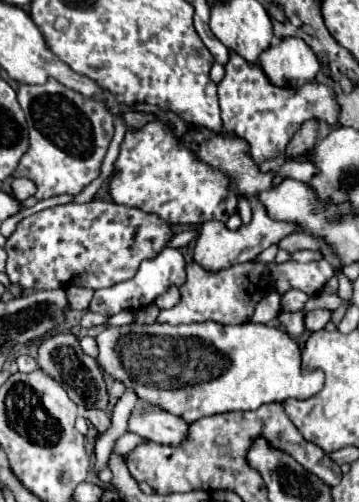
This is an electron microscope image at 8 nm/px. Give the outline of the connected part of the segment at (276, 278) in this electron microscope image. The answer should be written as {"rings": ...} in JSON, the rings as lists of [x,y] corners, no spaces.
{"rings":[[[322,259],[322,261],[312,261],[312,263],[296,263],[296,261],[286,261],[286,263],[256,263],[256,261],[248,261],[248,263],[240,263],[222,271],[206,271],[204,267],[200,267],[196,261],[192,261],[186,267],[186,283],[180,287],[182,299],[176,307],[172,309],[164,309],[160,311],[158,323],[170,323],[170,325],[178,325],[178,323],[200,323],[200,321],[216,321],[222,325],[240,325],[246,323],[252,315],[254,315],[254,307],[256,303],[266,297],[268,293],[276,291],[278,295],[284,295],[288,289],[300,289],[304,287],[304,283],[310,283],[308,289],[316,289],[316,281],[318,277],[332,277],[332,265]]]}

